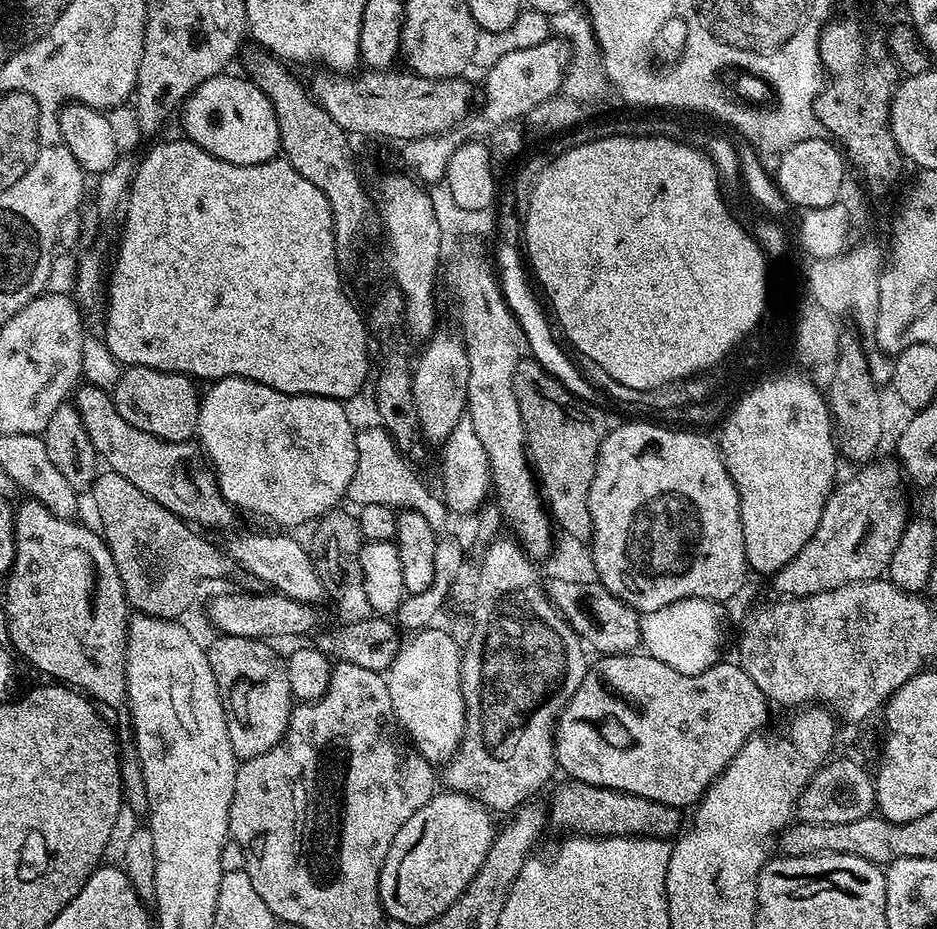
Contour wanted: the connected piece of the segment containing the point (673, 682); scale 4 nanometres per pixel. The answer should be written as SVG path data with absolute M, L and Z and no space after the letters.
M649 654L601 655L597 660L597 664L595 661L589 667L588 673L584 675L578 686L578 690L572 695L570 702L562 710L559 720L556 722L556 735L554 737L556 763L559 771L561 773L564 771L566 774L564 776L573 781L588 784L594 782L598 787L628 792L630 795L641 796L668 807L688 810L700 803L708 787L713 784L717 776L723 774L726 766L738 754L738 750L742 750L742 746L752 736L757 735L763 729L760 727L768 720L768 708L770 709L768 697L762 694L762 690L758 690L758 686L754 686L754 678L750 678L750 674L746 674L746 670L741 668L739 663L725 664L725 662L719 662L704 673L691 676L690 674L680 674L677 670L671 669L670 666L666 666L666 663L656 660Z

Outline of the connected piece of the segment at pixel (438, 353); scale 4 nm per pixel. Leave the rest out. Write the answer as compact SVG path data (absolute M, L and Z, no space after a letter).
M437 331L425 344L428 345L425 346L420 361L415 361L412 369L412 397L416 407L416 420L420 424L420 434L425 441L443 442L450 430L454 430L454 426L465 419L470 362L459 331Z

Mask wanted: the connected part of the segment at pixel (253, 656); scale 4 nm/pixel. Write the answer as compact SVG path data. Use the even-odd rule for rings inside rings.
M217 635L217 640L207 645L210 670L214 670L220 699L224 701L224 717L230 734L230 746L234 746L237 761L243 762L258 754L266 754L283 738L288 729L294 697L290 690L290 678L286 678L285 661L275 652L271 643L250 638Z

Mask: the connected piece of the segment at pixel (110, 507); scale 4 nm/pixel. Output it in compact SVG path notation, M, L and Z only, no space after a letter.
M101 471L90 489L91 496L101 535L118 568L128 603L137 613L162 617L164 620L181 619L180 616L193 604L202 582L224 578L236 570L234 560L217 543L212 544L187 521L154 501L148 494L142 493L138 486L117 472Z

